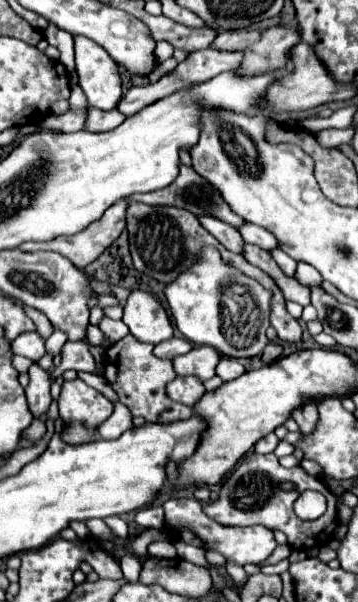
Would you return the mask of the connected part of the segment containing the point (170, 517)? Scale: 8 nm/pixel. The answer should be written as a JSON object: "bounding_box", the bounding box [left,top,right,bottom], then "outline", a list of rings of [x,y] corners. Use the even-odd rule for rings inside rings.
{"bounding_box":[165,498,277,566],"outline":[[[169,498],[165,504],[165,532],[173,540],[181,540],[185,544],[193,544],[205,550],[217,550],[225,556],[227,562],[245,566],[245,564],[259,564],[263,562],[277,546],[273,530],[265,526],[221,526],[219,522],[213,522],[205,512],[197,498]]]}

